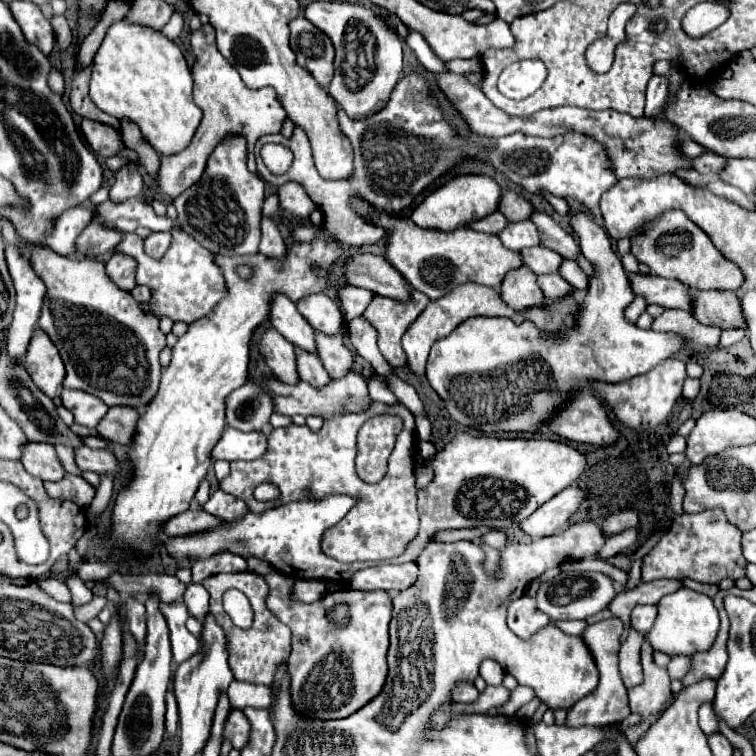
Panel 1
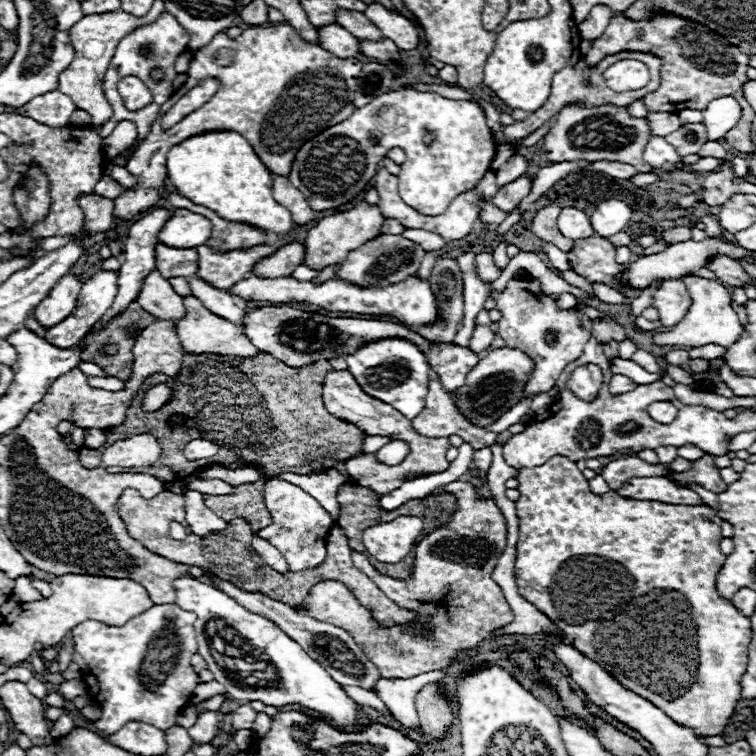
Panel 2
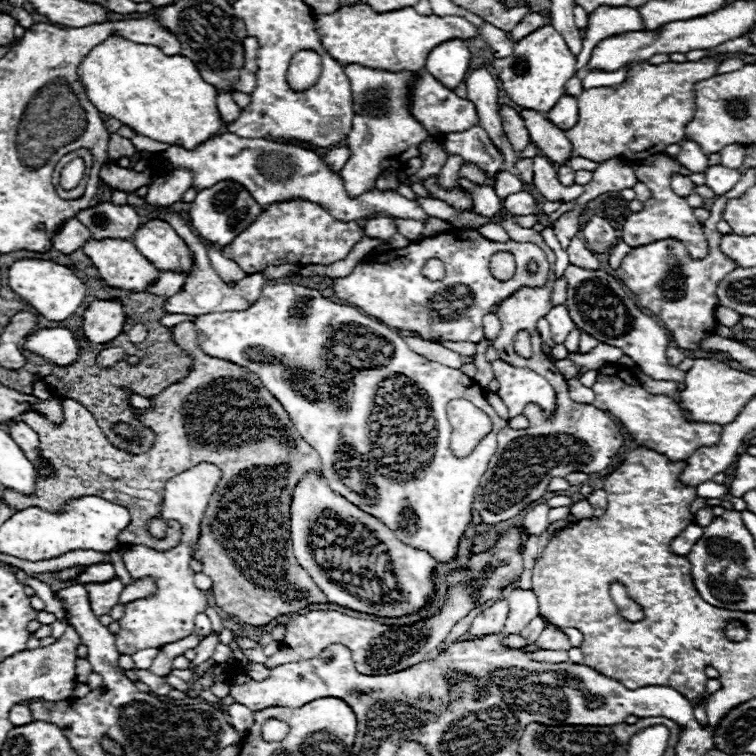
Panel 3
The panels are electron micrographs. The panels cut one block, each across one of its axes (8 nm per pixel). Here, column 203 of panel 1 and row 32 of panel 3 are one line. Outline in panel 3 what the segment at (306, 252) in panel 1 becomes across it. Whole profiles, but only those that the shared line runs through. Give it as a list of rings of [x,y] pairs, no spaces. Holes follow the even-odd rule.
[[[356,4],[340,8],[334,14],[316,14],[314,28],[322,38],[322,46],[342,66],[362,64],[392,72],[422,70],[428,54],[444,40],[470,40],[478,36],[476,26],[462,16],[422,16],[414,8],[402,8],[398,12],[374,12],[368,4]]]

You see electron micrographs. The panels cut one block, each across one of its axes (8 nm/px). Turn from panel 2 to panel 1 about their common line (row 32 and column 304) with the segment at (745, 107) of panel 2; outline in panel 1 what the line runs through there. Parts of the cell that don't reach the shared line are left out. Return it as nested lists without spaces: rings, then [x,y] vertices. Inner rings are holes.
[[[278,570],[264,576],[270,586],[268,608],[290,626],[292,654],[288,658],[290,698],[298,714],[318,720],[348,718],[382,692],[388,664],[388,622],[392,600],[386,592],[338,590],[322,596],[318,602],[304,604],[292,598],[294,580]],[[336,606],[344,608],[342,618],[332,618],[328,612]]]

